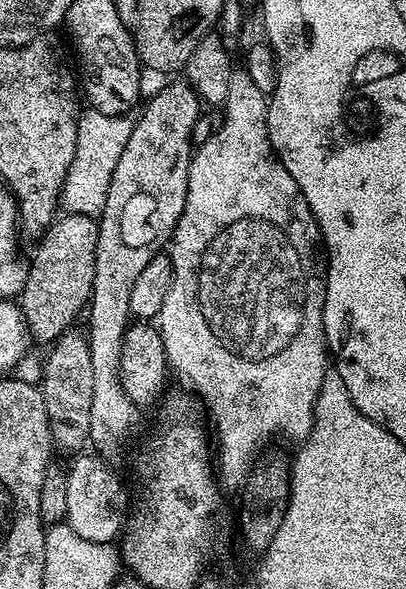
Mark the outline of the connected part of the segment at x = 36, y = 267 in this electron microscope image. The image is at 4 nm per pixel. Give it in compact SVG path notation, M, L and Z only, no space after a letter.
M60 214L51 226L43 232L39 243L35 247L35 256L29 259L27 280L23 286L17 302L23 313L23 320L27 322L27 333L32 340L39 343L54 344L56 339L64 334L74 323L75 318L84 314L85 308L91 301L91 286L95 276L95 250L99 224L88 215Z

